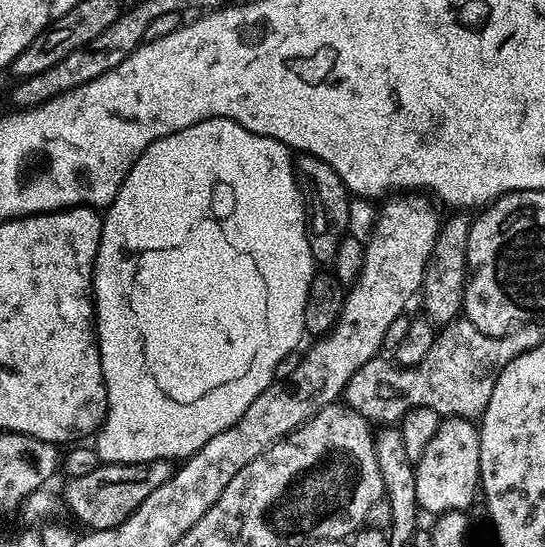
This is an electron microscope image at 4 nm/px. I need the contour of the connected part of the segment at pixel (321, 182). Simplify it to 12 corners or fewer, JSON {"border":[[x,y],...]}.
{"border":[[293,156],[315,264],[333,264],[352,198],[320,157]]}

